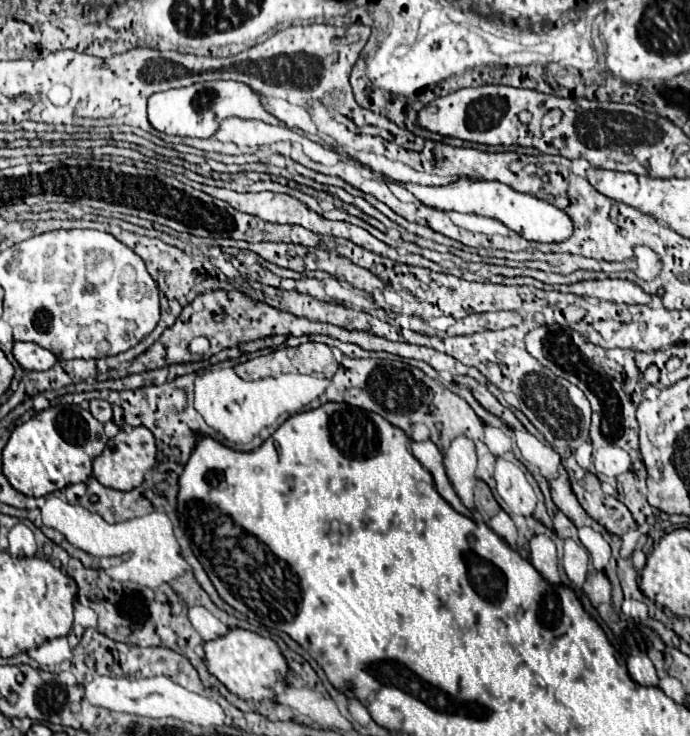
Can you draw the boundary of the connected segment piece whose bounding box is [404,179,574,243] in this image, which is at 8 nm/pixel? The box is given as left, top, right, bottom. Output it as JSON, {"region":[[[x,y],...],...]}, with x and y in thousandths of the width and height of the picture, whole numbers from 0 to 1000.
{"region":[[[670,243],[664,249],[643,251],[643,254],[612,254],[612,251],[600,251],[600,249],[591,249],[586,254],[594,262],[600,262],[614,279],[646,284],[646,287],[664,287],[664,289],[690,289],[690,292],[722,298],[733,308],[745,311],[748,317],[754,317],[765,327],[812,330],[812,327],[820,327],[832,314],[829,298],[817,287],[812,287],[809,281],[803,281],[803,279],[797,279],[797,276],[791,276],[774,265],[751,262],[742,254],[733,254],[722,246]]]}

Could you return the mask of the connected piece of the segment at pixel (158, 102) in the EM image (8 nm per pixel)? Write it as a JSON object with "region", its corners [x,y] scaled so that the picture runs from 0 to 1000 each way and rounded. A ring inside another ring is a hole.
{"region":[[[310,110],[310,113],[284,113],[275,118],[261,118],[261,121],[246,121],[241,126],[223,126],[217,132],[217,167],[223,175],[241,181],[241,183],[264,183],[264,186],[304,186],[310,181],[310,173],[328,159],[348,159],[348,162],[374,162],[391,170],[409,170],[400,159],[394,159],[380,143],[377,143],[377,129],[368,126],[362,118],[354,113],[342,110]]]}

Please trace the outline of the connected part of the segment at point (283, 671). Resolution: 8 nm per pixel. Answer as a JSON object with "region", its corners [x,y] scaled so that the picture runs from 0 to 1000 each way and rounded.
{"region":[[[333,855],[330,863],[313,871],[301,871],[296,876],[299,885],[299,904],[301,912],[339,944],[348,950],[362,950],[368,955],[377,952],[397,952],[414,933],[417,901],[406,887],[403,876],[365,857],[354,855]]]}

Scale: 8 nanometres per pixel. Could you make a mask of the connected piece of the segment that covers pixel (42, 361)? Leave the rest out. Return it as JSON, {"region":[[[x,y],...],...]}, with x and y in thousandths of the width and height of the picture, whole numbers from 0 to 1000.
{"region":[[[20,466],[23,490],[41,504],[67,504],[81,496],[81,482],[70,474],[55,471],[52,466]]]}

